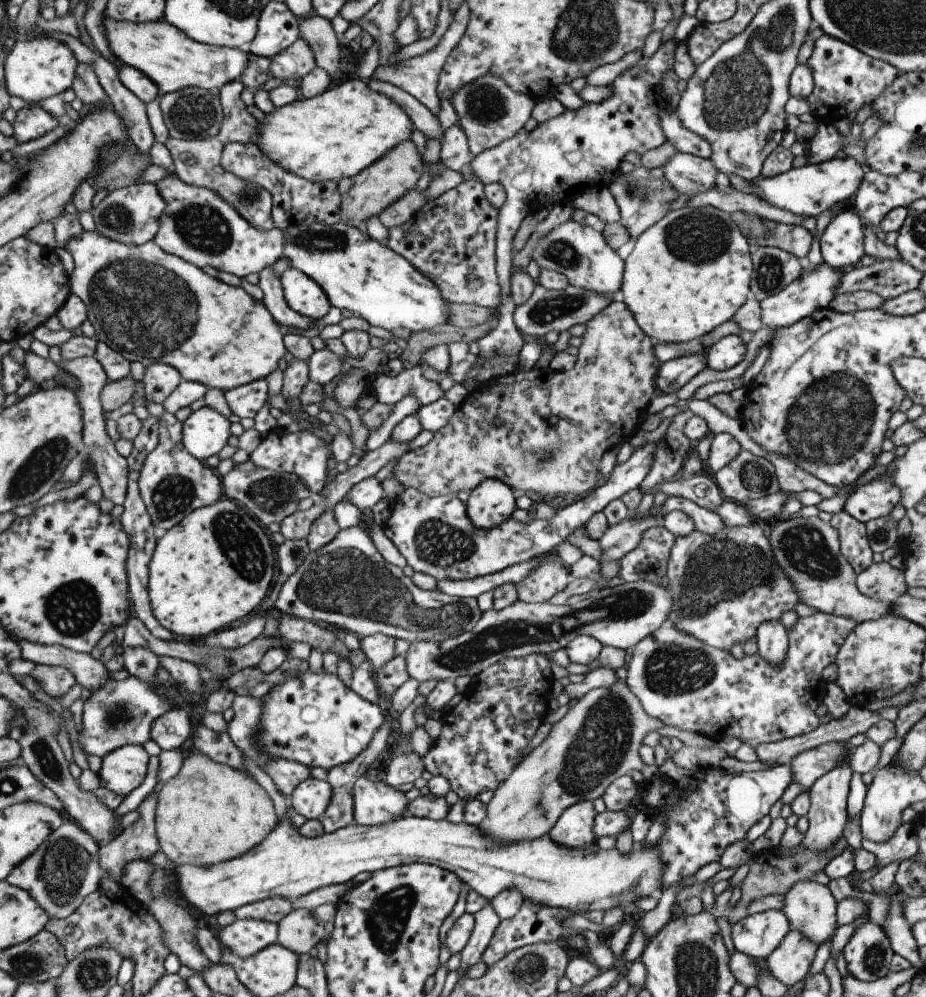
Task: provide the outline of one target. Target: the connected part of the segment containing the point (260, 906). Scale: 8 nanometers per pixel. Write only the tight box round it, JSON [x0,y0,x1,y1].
[236,896,294,924]

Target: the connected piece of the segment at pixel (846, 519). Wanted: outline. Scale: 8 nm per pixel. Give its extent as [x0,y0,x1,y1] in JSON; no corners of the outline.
[829,510,872,575]

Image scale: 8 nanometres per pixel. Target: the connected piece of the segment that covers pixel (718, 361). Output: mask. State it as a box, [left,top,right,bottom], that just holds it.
[706,334,745,370]

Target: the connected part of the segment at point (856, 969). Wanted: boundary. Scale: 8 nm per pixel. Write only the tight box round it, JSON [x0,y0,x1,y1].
[842,922,894,981]

